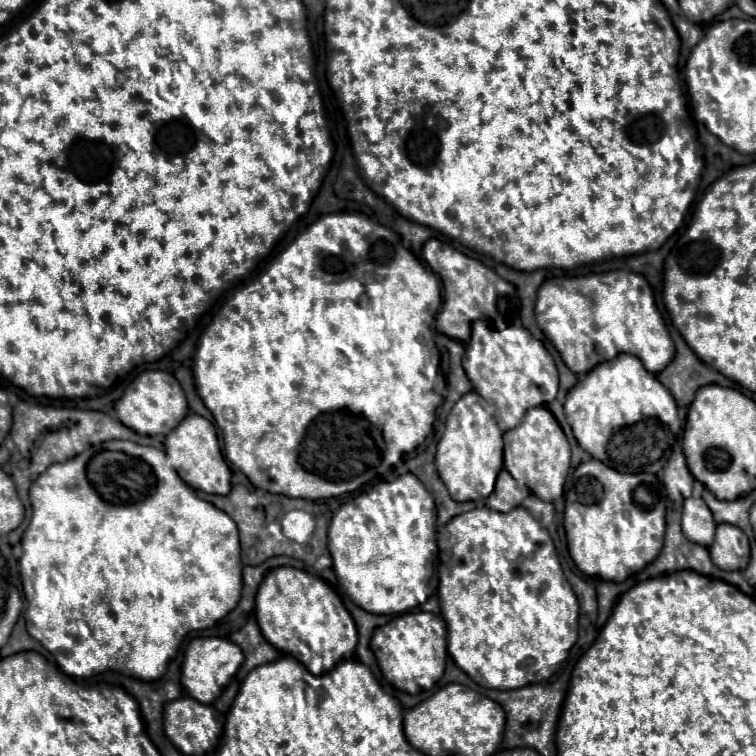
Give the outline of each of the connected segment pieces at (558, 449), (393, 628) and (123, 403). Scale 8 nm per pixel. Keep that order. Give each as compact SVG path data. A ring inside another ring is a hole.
M534 407L528 409L522 423L518 427L514 427L512 431L504 433L504 469L520 483L520 485L528 485L530 491L540 497L542 501L556 501L564 495L564 483L566 477L571 471L571 446L568 439L562 431L562 427L558 425L558 421L554 419L554 415L546 409L546 407Z
M426 611L402 613L384 627L378 627L372 635L372 651L378 659L382 675L396 689L416 695L428 691L444 675L446 667L446 623L440 615Z
M144 371L140 373L116 401L114 413L120 423L140 435L168 435L188 413L186 397L174 375L166 371Z

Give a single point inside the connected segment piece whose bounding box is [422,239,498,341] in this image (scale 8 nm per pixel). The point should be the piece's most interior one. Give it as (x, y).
(466, 296)

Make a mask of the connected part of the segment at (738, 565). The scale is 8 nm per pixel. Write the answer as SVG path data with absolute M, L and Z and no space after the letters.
M718 525L716 539L708 549L712 561L726 571L742 571L750 561L748 537L736 525Z

